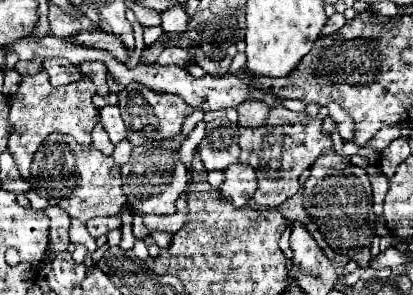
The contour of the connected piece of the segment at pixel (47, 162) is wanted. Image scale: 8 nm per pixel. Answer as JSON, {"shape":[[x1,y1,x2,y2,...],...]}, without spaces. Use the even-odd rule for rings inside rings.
{"shape":[[46,136,34,154,30,170,30,184,38,196,46,198,50,206,64,208,72,218,82,222,96,216,118,216,122,208,128,208,128,200,122,192,120,168,114,160,92,146,80,146,72,136]]}

